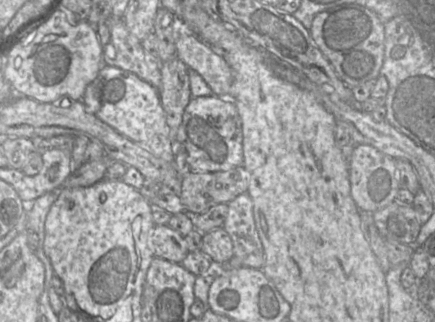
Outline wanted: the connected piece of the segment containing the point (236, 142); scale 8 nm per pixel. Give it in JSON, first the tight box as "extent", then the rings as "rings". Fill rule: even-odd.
{"extent":[175,94,243,172],"rings":[[[214,94],[191,98],[175,135],[175,145],[186,151],[187,162],[192,172],[228,171],[243,166],[242,143],[242,122],[232,100],[222,100]]]}

